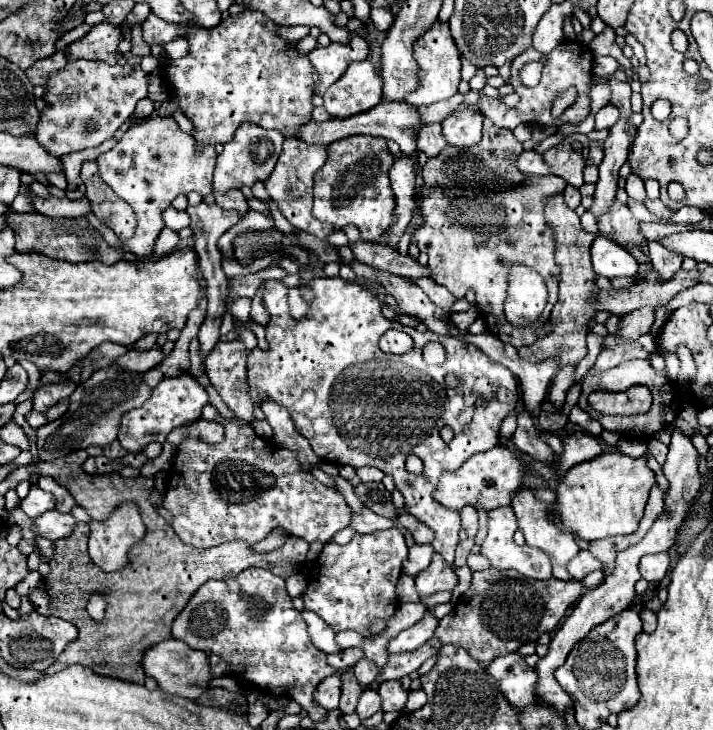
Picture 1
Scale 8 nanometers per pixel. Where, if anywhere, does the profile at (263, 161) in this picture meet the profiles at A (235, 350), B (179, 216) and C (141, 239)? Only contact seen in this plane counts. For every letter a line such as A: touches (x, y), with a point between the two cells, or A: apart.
A: apart
B: apart
C: touches (214, 172)

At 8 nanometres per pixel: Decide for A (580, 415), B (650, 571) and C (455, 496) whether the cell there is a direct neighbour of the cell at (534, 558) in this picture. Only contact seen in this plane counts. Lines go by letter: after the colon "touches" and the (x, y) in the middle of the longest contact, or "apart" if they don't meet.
A: apart
B: apart
C: touches (499, 507)

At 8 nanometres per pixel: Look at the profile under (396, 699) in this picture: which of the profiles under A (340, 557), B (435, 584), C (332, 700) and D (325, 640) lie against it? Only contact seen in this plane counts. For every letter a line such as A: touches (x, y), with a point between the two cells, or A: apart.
A: apart
B: apart
C: apart
D: apart

